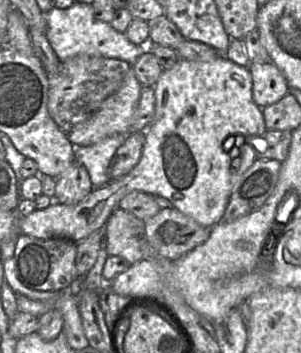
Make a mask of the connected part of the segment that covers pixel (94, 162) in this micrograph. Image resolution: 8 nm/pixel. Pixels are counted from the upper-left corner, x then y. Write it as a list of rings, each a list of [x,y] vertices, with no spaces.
[[[117,133],[90,146],[74,146],[75,161],[86,167],[94,188],[111,181],[110,161],[127,136]]]

